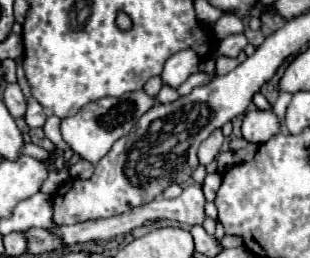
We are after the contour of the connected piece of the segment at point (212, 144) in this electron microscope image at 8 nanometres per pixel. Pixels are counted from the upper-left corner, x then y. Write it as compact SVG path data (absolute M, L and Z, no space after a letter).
M217 128L207 140L201 142L201 146L199 146L199 162L201 162L203 166L211 164L211 162L217 158L217 154L221 152L221 146L223 146L223 134L221 134L221 130Z

